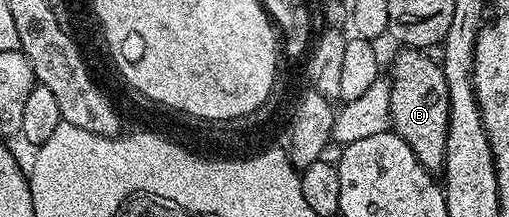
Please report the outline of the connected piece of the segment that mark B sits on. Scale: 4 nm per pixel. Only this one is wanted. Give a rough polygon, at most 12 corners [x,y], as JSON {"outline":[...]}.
{"outline":[[399,50],[394,133],[432,174],[445,167],[450,98],[440,63]]}

